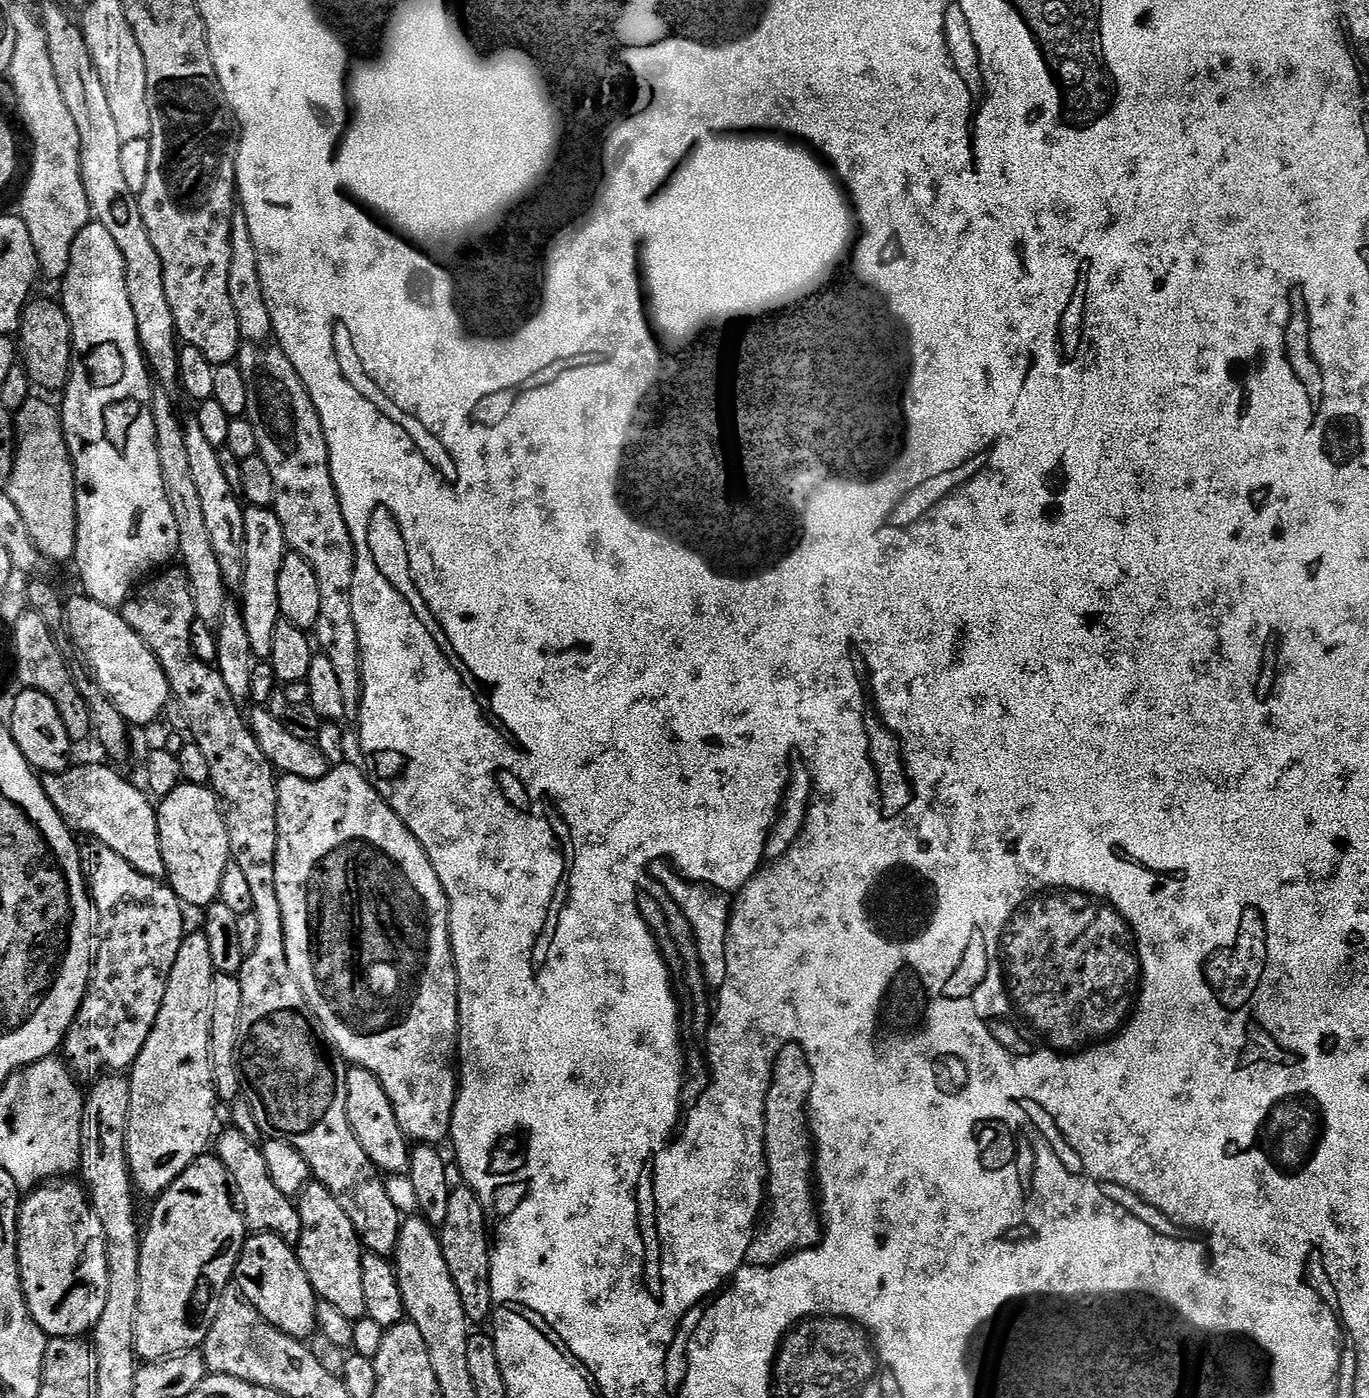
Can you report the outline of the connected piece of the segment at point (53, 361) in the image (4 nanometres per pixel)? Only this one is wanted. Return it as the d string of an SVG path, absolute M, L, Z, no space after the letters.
M33 299L24 308L18 333L18 356L37 389L59 393L72 372L72 327L63 307L52 300Z

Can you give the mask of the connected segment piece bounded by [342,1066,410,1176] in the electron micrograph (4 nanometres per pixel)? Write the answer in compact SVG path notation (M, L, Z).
M355 1066L347 1070L349 1072L342 1076L342 1083L346 1086L346 1114L362 1150L366 1150L370 1162L374 1162L381 1173L388 1176L407 1173L410 1141L398 1126L398 1118L386 1090L382 1090L378 1078L374 1078L370 1070Z

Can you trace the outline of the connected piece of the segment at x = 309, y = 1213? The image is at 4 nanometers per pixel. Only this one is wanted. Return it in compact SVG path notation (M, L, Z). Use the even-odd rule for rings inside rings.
M309 1183L298 1197L298 1207L302 1224L298 1255L302 1270L306 1270L306 1278L310 1278L310 1286L320 1300L330 1302L330 1306L346 1314L346 1318L353 1322L365 1319L366 1298L362 1295L362 1258L365 1253L354 1230L354 1222L346 1218L346 1210L338 1206L334 1194L330 1194L324 1184Z

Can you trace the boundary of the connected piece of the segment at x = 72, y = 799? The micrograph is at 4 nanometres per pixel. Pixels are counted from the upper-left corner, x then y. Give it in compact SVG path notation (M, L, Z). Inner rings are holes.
M84 764L81 768L69 766L65 772L45 775L42 783L50 802L73 833L81 837L93 836L93 841L105 844L114 854L126 858L143 876L160 878L165 875L156 808L143 791L140 793L118 773L100 764Z

